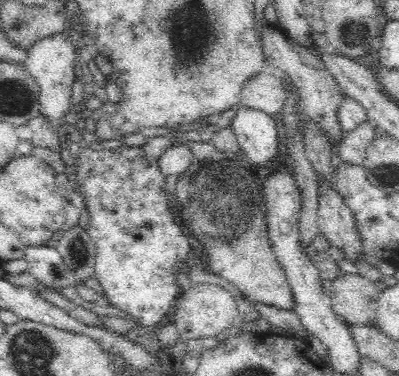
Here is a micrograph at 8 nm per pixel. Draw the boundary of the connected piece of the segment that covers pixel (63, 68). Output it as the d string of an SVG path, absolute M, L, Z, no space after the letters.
M63 33L45 36L31 45L27 51L27 56L22 62L26 66L31 76L35 77L37 84L40 86L40 111L47 120L51 122L55 129L59 128L64 122L67 110L72 110L71 86L76 81L78 63L76 49L70 41L69 36Z

